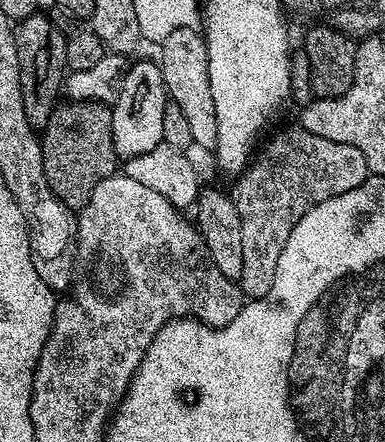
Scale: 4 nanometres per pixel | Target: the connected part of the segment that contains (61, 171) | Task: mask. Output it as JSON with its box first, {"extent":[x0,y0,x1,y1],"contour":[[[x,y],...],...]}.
{"extent":[40,101,118,211],"contour":[[[73,101],[57,104],[50,119],[44,124],[40,146],[42,167],[46,171],[46,183],[62,204],[79,211],[94,195],[94,187],[102,179],[113,176],[118,169],[118,158],[112,138],[112,111],[99,101]]]}

